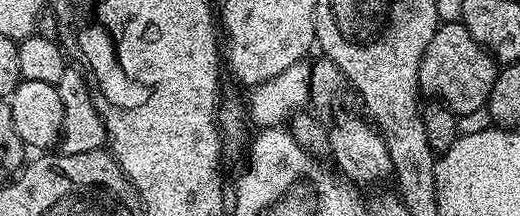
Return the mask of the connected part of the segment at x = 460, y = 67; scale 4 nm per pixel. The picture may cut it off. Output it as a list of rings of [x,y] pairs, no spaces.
[[[444,22],[432,36],[420,60],[418,89],[423,95],[445,102],[455,115],[483,109],[498,79],[499,63],[463,28],[461,22]]]

